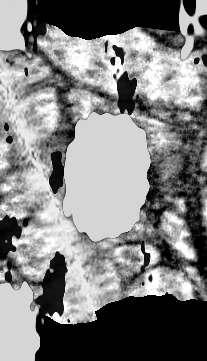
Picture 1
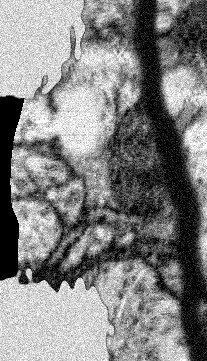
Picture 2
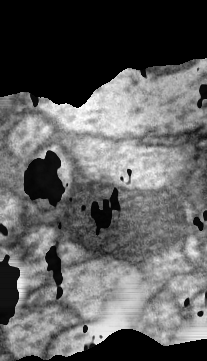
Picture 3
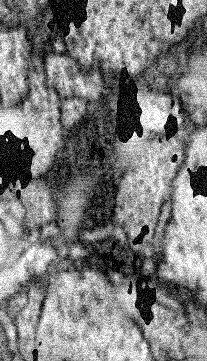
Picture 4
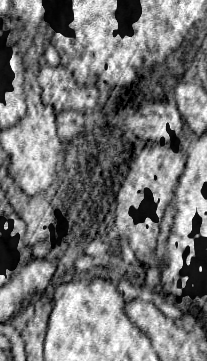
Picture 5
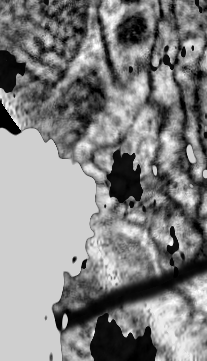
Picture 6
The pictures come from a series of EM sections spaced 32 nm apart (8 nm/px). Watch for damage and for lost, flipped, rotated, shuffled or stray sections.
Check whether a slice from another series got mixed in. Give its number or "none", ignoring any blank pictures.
6

